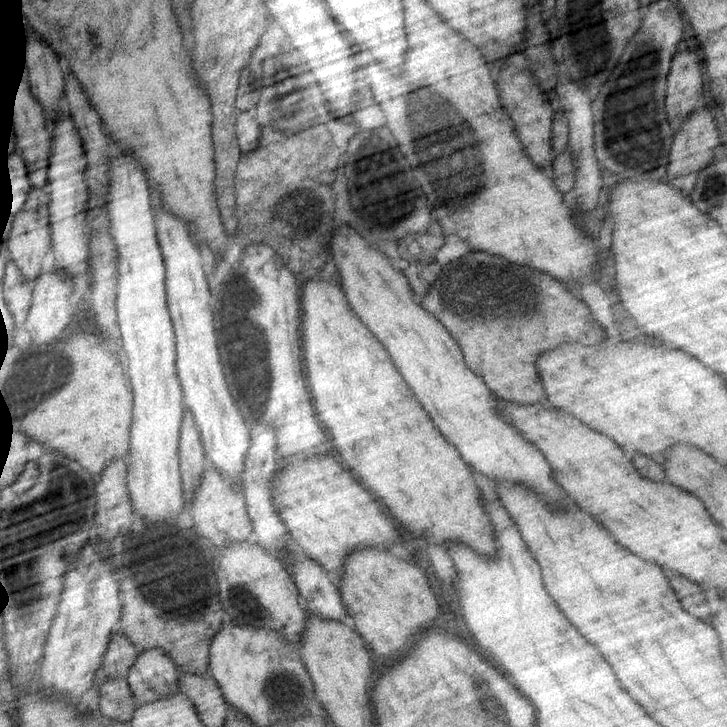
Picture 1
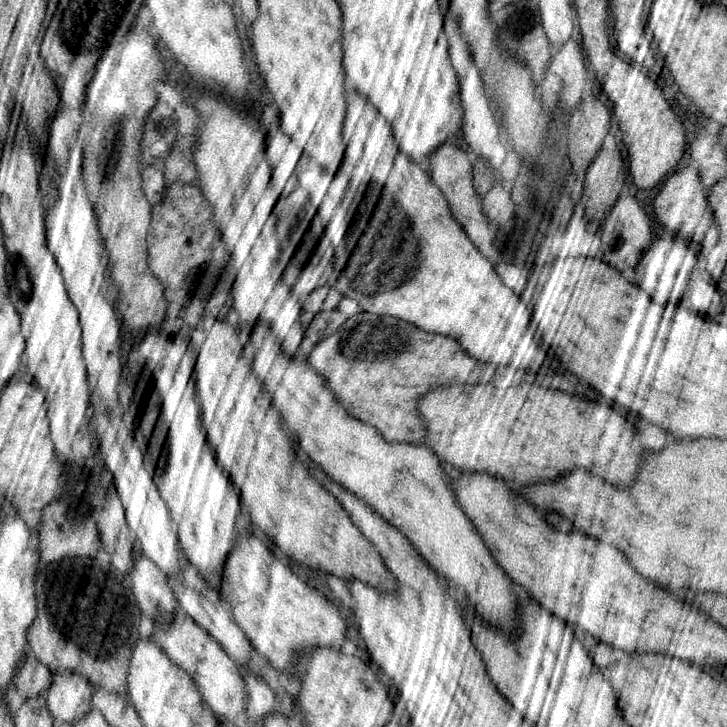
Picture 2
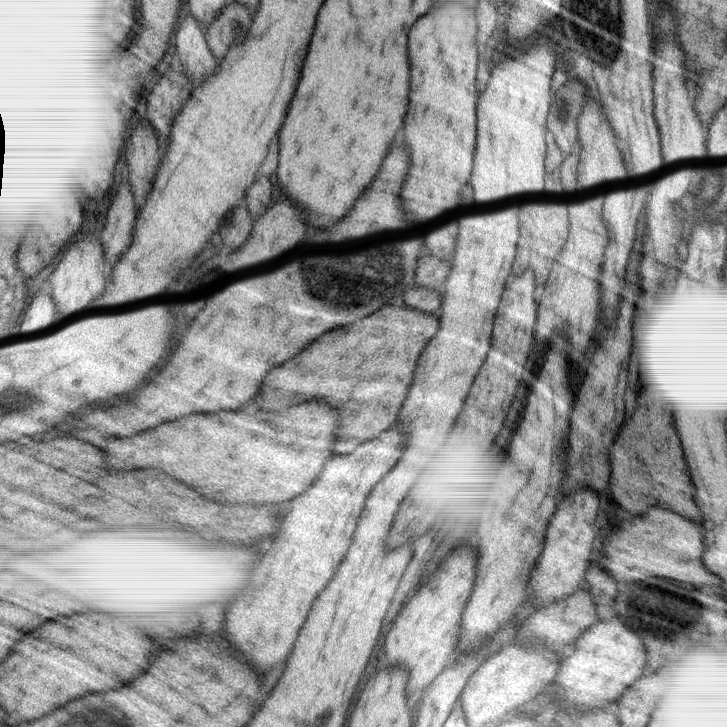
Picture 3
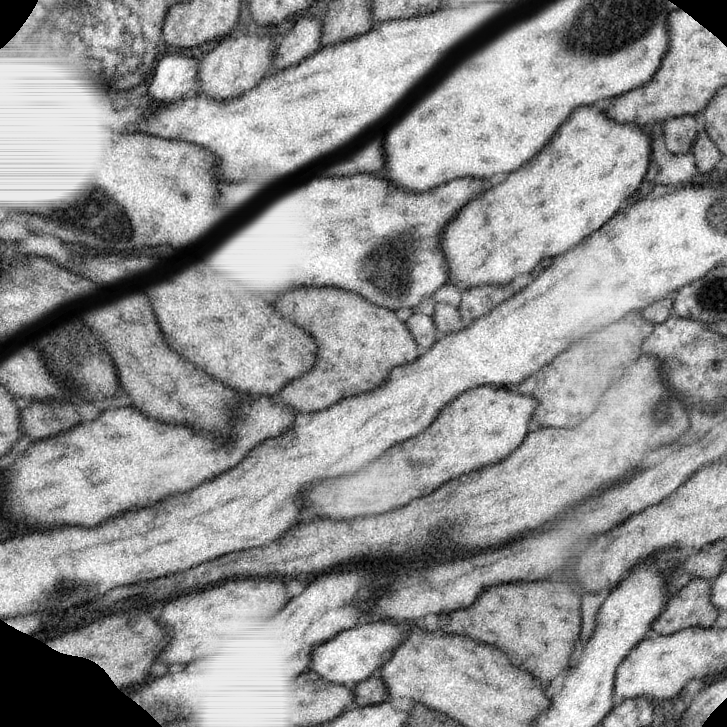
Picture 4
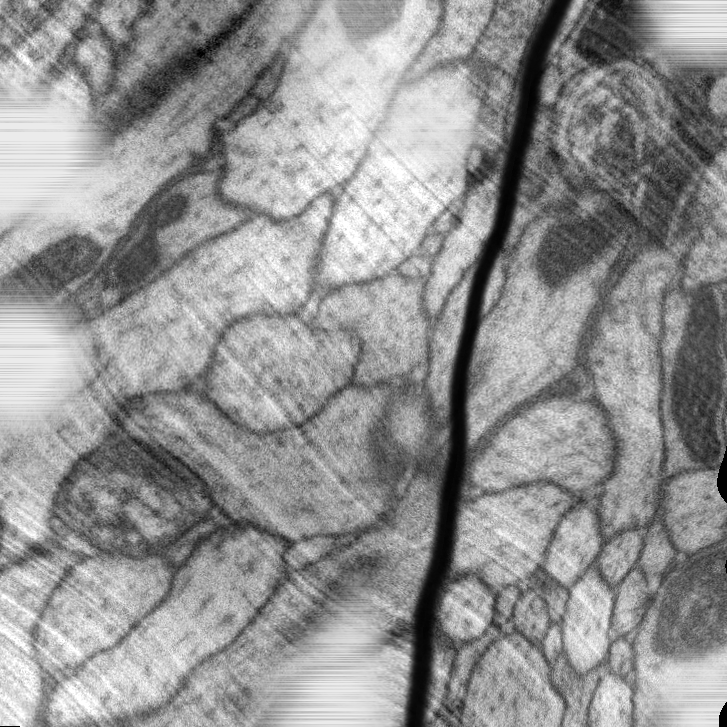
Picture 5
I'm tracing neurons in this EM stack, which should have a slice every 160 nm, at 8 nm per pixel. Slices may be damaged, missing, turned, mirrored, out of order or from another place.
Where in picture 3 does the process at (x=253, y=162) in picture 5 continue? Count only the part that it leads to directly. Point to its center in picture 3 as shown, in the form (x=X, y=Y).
(x=352, y=90)

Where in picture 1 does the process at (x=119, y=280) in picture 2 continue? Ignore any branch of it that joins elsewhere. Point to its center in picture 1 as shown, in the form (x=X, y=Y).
(x=229, y=17)

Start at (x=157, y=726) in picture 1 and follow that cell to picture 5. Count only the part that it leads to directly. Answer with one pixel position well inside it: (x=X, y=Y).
(x=585, y=633)

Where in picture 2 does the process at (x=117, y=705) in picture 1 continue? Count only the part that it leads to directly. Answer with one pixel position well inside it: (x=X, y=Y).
(x=35, y=722)

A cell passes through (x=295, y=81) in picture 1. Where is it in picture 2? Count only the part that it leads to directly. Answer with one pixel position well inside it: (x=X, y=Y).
(x=178, y=168)

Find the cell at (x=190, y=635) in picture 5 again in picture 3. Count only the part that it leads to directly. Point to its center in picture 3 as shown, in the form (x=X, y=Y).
(x=319, y=527)

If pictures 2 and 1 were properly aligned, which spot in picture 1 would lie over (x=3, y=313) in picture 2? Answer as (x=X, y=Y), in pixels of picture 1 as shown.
(x=87, y=251)

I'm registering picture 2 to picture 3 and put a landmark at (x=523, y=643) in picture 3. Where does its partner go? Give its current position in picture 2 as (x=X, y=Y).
(x=208, y=652)

